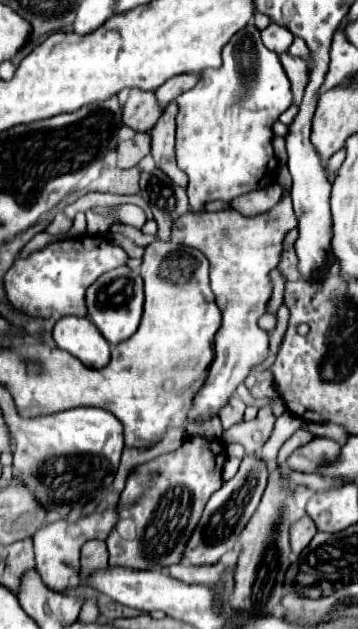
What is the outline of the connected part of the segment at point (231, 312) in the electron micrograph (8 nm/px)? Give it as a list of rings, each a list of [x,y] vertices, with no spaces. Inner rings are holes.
[[[287,166],[281,167],[278,183],[284,187],[282,199],[262,215],[242,217],[234,209],[216,213],[188,211],[174,221],[174,239],[202,251],[210,261],[212,291],[222,311],[222,327],[216,333],[210,375],[202,389],[194,395],[186,423],[204,423],[216,417],[236,393],[236,387],[244,383],[252,367],[260,365],[268,357],[268,333],[258,327],[258,319],[266,313],[272,295],[270,271],[280,263],[282,239],[298,223],[292,209],[292,179]]]

